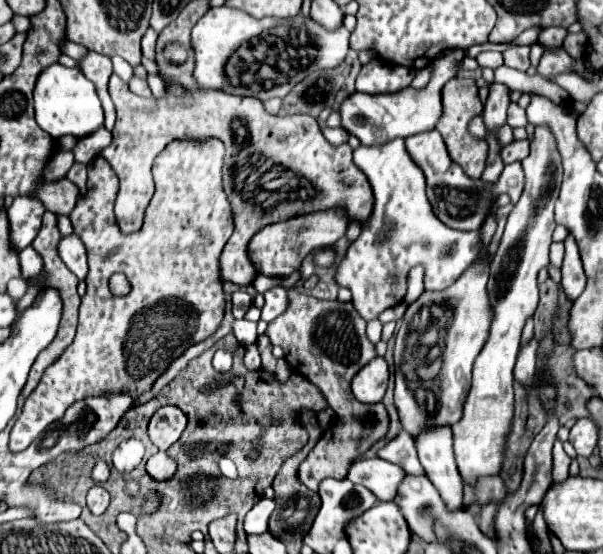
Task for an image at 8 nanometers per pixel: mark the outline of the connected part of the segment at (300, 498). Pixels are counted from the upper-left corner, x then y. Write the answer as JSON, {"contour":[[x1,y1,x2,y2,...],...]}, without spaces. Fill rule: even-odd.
{"contour":[[302,410,302,414,300,414,300,424,308,430,310,440,308,440,308,444,306,444,298,454,290,456,290,458,284,462,284,466,280,468,280,472,276,474,274,484,272,484,272,488,274,488,274,492,276,492,276,496,274,496,274,500,276,500,276,510,274,510,272,516,270,516,268,530,270,530,270,534,274,534,274,536,278,536,278,538,282,538,282,534,284,534,284,532,290,532,290,530,298,530,298,532,306,534,306,530,312,526,312,522,314,522,314,518,316,518,316,514,318,514,318,510,320,510,320,496,318,496,316,492,308,490,308,488,298,480,298,466,300,466,300,462,308,456,308,452,314,448,314,444,320,440,322,430,320,430,320,426,314,422,314,412,312,412,312,410]]}

